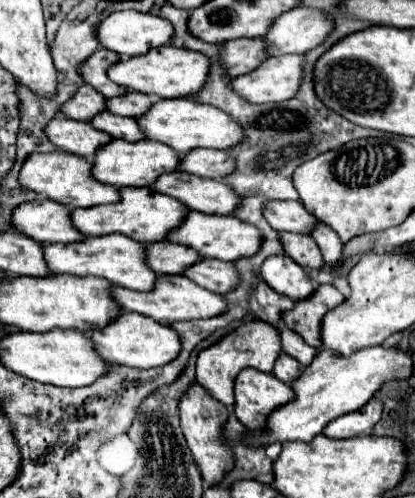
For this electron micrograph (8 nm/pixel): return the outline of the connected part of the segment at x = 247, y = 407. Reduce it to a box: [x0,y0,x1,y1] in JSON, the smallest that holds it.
[234,369,294,431]

